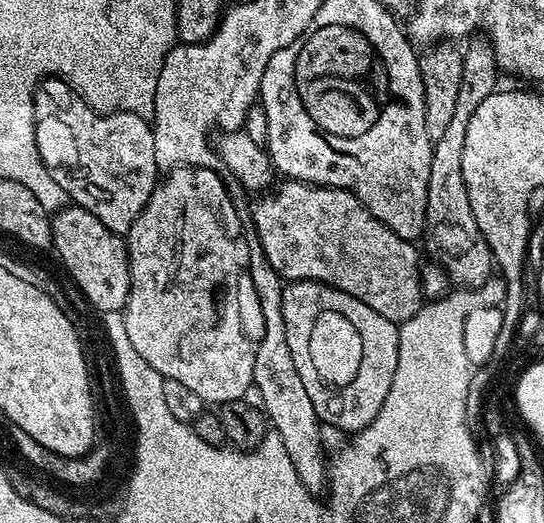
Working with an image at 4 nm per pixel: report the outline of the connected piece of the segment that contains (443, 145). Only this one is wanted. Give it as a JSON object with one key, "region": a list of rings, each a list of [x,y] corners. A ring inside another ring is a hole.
{"region":[[[473,38],[468,48],[462,49],[461,90],[457,90],[457,107],[445,134],[434,141],[429,162],[429,194],[425,210],[425,226],[421,237],[422,247],[434,263],[439,264],[452,285],[460,289],[481,288],[493,276],[491,251],[473,218],[473,206],[469,206],[469,190],[465,190],[465,174],[461,174],[461,150],[465,150],[465,133],[469,131],[469,118],[473,110],[485,102],[497,90],[495,84],[501,77],[495,66],[491,43],[485,38]]]}

